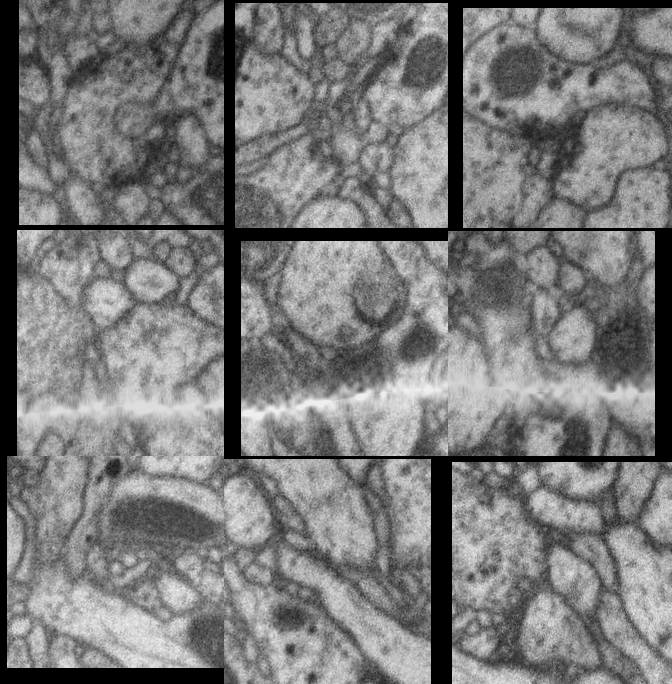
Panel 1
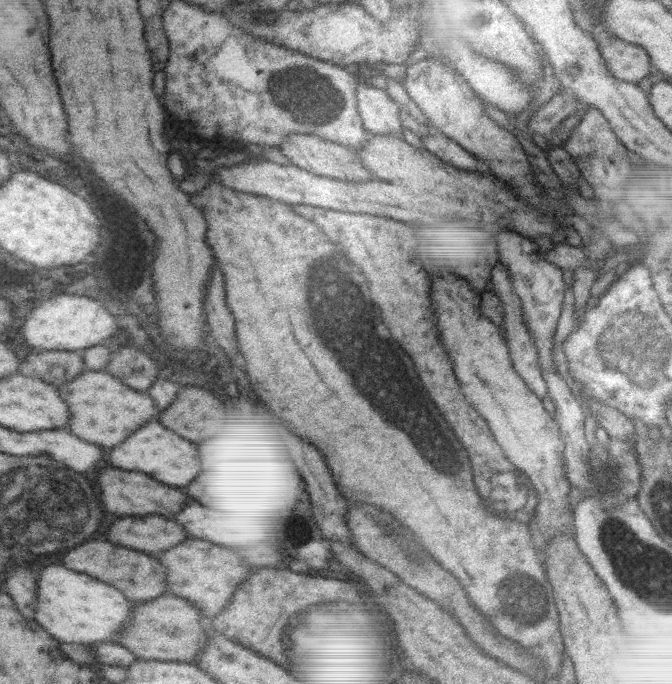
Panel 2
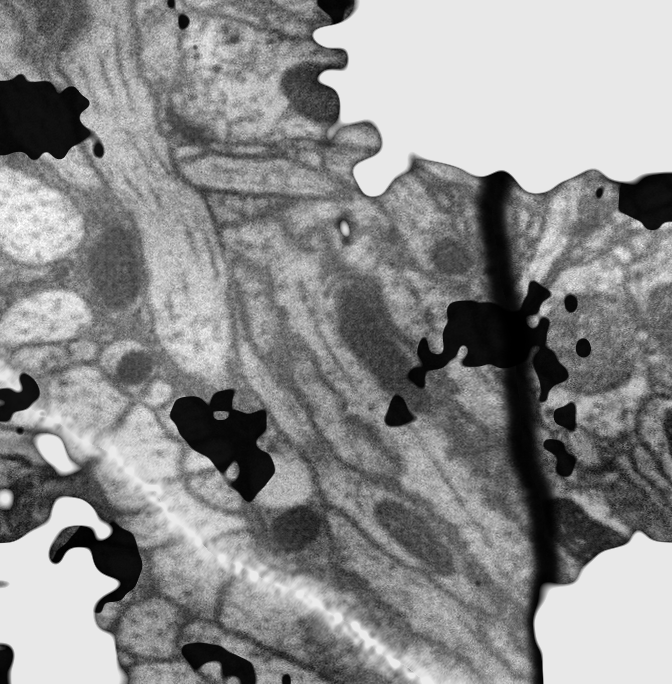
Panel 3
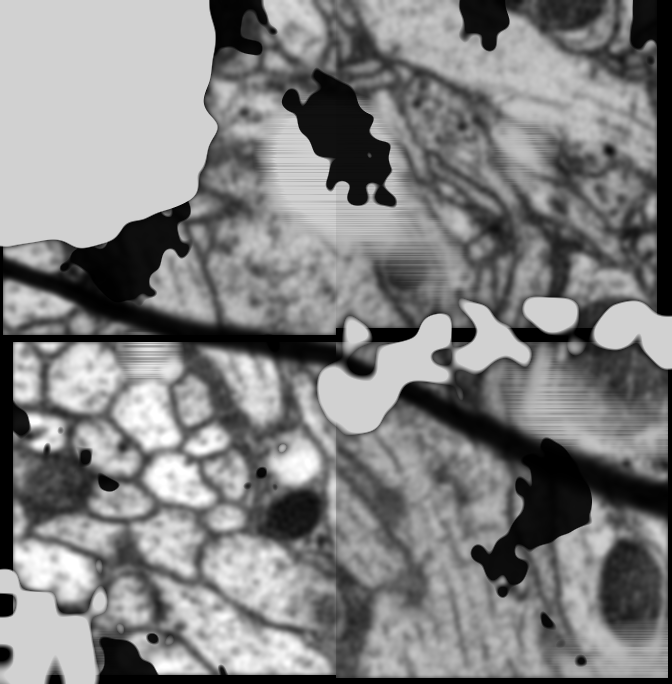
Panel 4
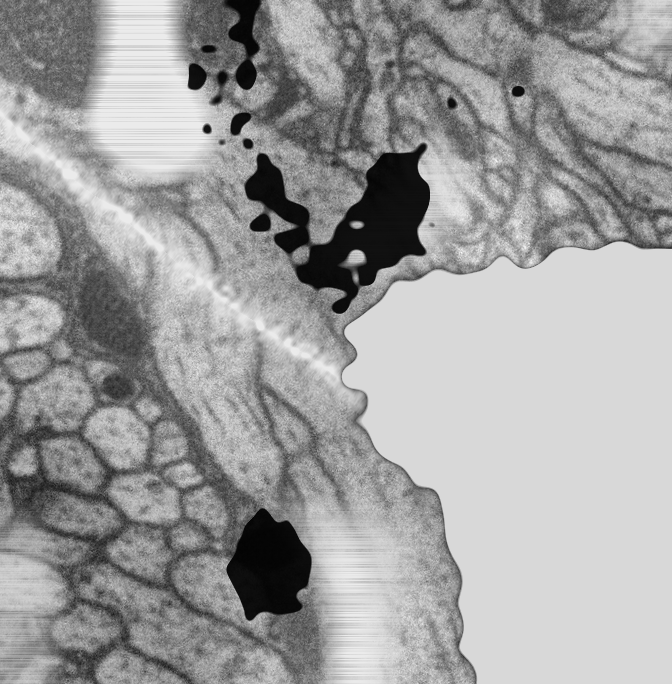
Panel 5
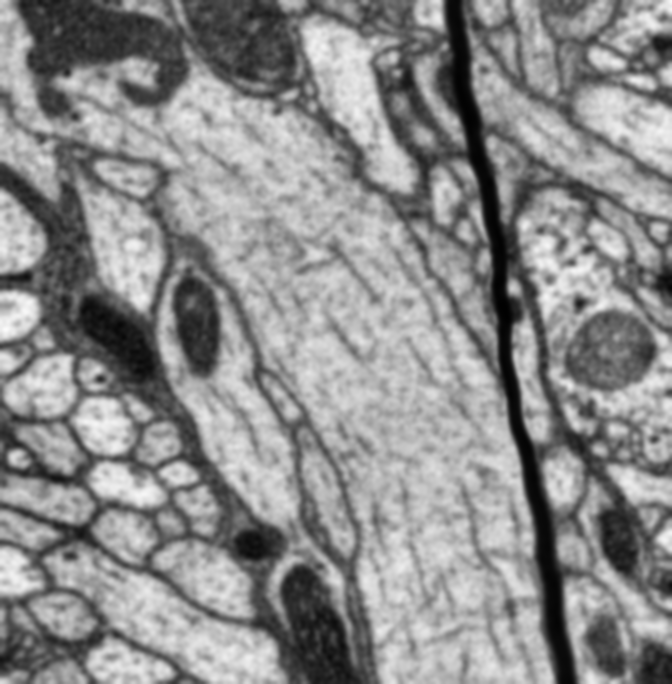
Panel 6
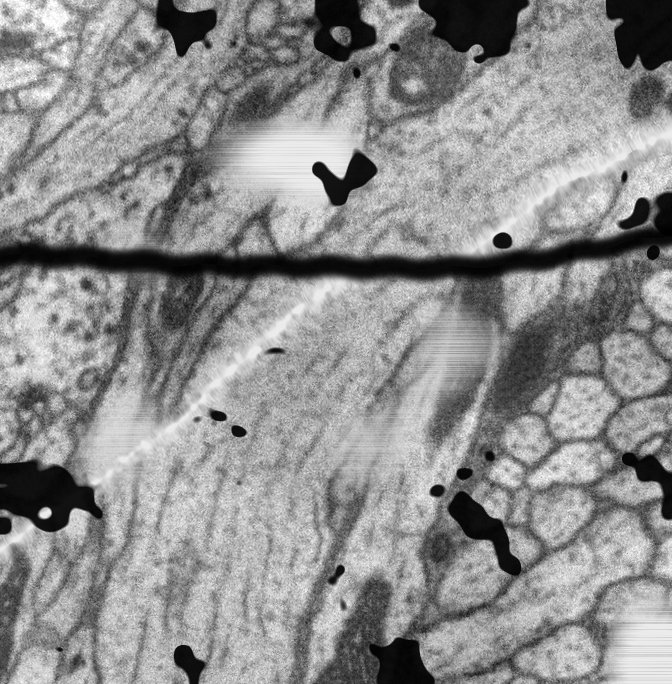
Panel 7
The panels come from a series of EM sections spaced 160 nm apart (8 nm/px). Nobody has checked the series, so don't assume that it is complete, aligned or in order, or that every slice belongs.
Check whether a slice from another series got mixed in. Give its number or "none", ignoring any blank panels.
1

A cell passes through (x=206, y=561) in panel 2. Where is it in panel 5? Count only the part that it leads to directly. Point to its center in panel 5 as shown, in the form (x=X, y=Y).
(x=144, y=551)

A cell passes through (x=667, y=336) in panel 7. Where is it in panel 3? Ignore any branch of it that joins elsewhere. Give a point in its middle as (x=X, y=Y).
(x=45, y=360)

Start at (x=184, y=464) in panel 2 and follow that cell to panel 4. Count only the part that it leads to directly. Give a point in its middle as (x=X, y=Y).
(x=146, y=409)

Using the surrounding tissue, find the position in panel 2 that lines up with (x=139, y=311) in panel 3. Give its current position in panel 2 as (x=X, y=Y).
(x=137, y=316)

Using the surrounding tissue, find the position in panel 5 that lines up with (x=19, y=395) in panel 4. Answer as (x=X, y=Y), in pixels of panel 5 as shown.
(x=9, y=418)

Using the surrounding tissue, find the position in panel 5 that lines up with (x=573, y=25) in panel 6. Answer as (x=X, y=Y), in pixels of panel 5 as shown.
(x=580, y=18)

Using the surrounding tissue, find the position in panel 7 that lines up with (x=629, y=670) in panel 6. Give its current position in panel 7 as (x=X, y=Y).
(x=13, y=664)

